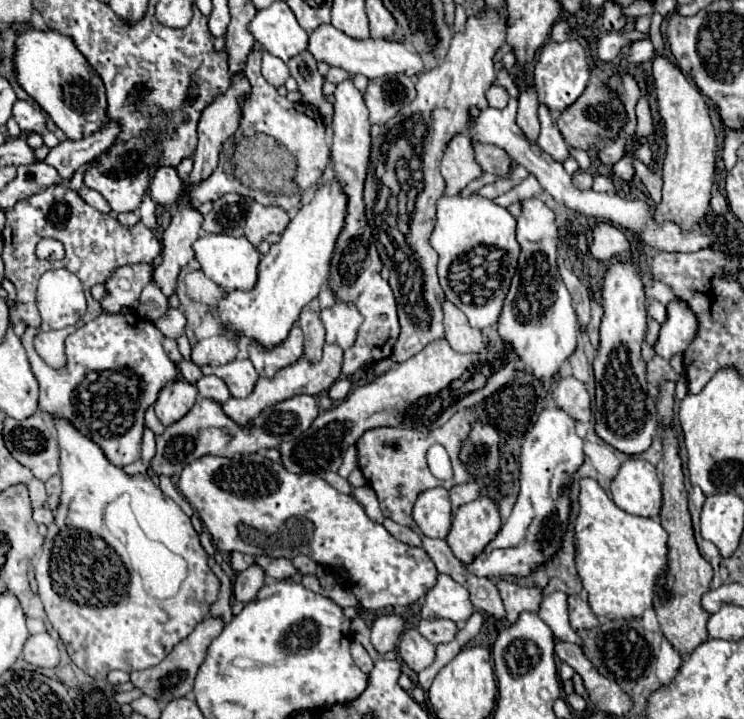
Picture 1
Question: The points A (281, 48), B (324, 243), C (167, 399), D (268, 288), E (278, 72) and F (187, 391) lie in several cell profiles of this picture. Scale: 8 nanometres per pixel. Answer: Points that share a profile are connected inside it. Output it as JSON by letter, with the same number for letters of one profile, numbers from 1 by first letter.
{"A":1,"B":2,"C":3,"D":2,"E":4,"F":3}

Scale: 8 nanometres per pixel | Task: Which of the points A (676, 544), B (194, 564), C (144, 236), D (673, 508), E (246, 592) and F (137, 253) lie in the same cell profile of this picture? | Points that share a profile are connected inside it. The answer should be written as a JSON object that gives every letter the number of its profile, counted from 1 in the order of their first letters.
{"A":1,"B":2,"C":3,"D":1,"E":4,"F":3}

